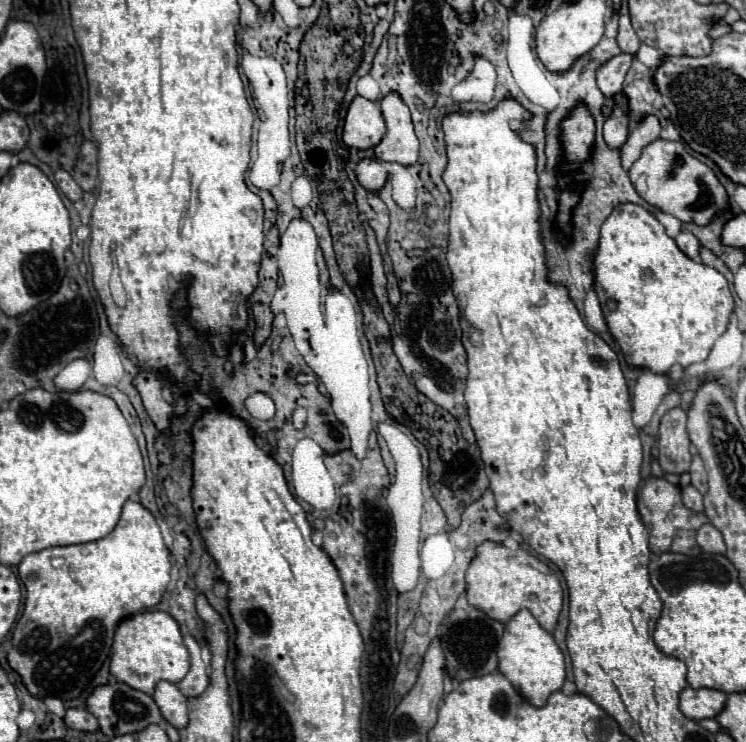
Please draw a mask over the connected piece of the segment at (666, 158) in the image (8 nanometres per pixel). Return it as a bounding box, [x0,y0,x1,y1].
[628,140,730,226]

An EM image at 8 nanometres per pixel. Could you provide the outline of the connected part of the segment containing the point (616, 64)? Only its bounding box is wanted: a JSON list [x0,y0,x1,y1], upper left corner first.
[596,54,632,98]

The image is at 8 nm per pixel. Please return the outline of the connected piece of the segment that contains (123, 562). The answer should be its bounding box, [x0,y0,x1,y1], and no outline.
[8,500,170,700]

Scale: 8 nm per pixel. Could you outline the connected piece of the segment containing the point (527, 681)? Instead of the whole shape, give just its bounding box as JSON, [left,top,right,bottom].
[498,610,566,706]

